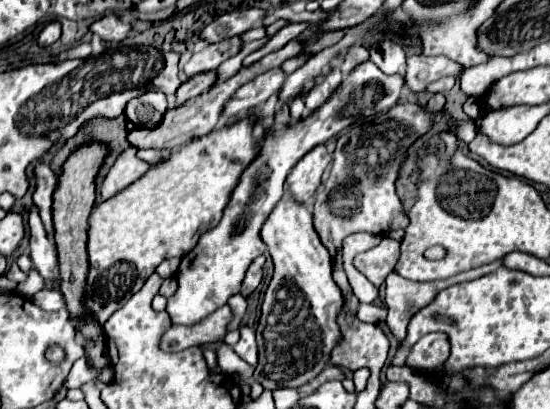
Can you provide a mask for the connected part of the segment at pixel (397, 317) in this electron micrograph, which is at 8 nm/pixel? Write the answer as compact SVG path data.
M493 261L489 265L481 265L477 269L471 269L467 273L457 273L449 279L443 281L427 281L427 283L419 283L419 281L407 281L401 275L391 273L385 281L387 285L387 327L391 331L391 335L399 341L399 347L405 341L405 327L409 323L409 317L413 317L419 309L423 309L427 303L433 301L433 295L437 295L441 289L455 285L459 281L467 281L467 279L475 279L481 277L485 273L491 273L495 269L499 269L503 265L503 261Z

